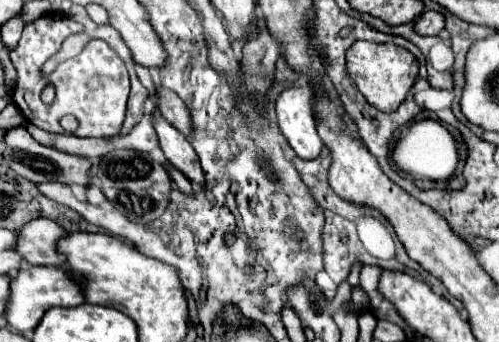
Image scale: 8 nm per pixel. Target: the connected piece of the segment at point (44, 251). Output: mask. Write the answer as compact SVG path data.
M45 217L33 219L23 227L23 231L17 233L19 243L17 251L23 255L23 259L31 265L65 265L67 259L63 253L57 251L59 239L67 235L67 231Z

